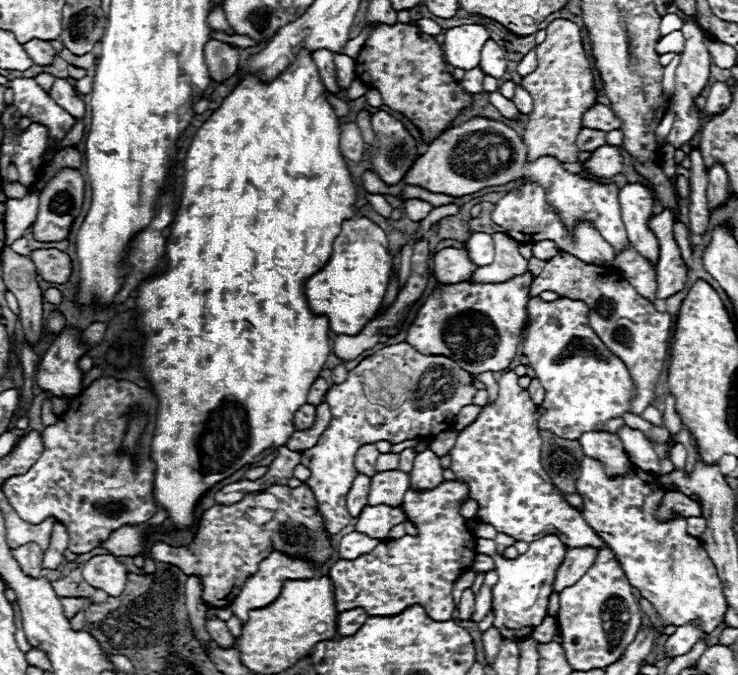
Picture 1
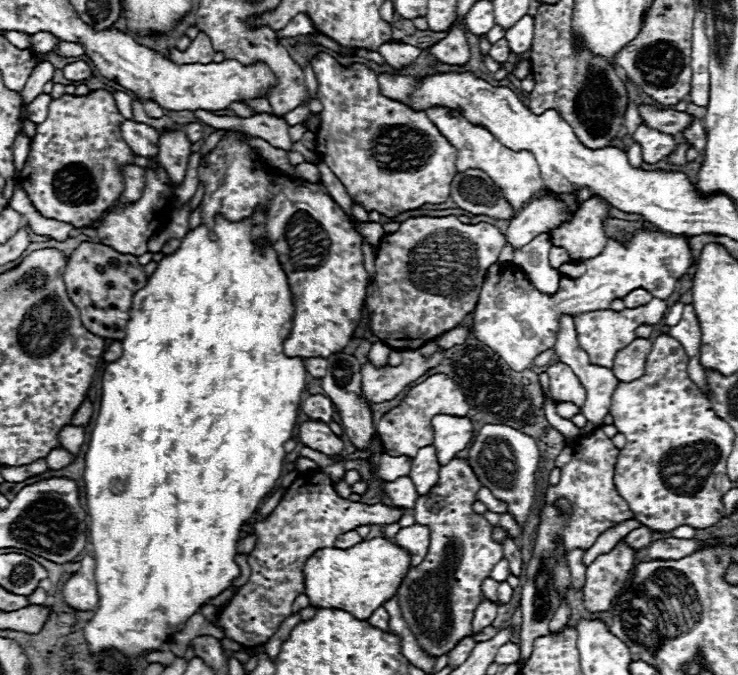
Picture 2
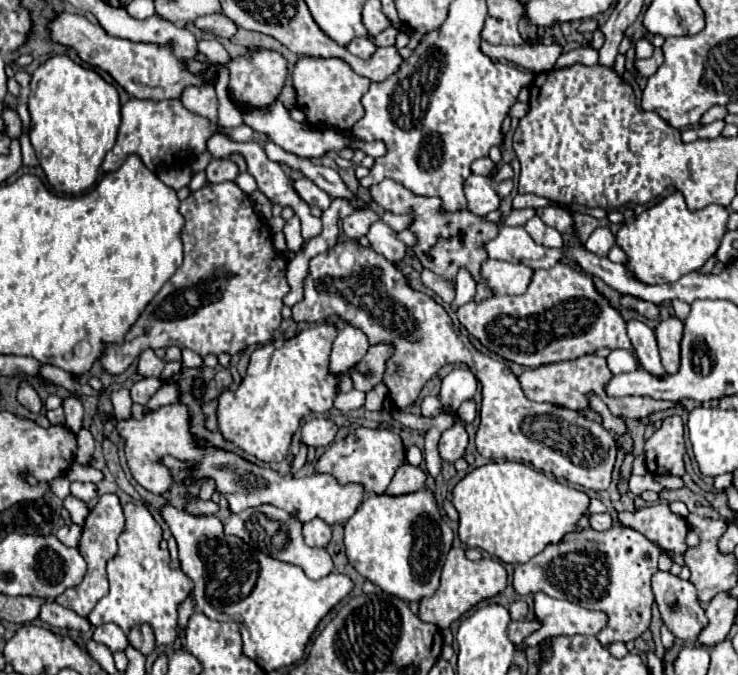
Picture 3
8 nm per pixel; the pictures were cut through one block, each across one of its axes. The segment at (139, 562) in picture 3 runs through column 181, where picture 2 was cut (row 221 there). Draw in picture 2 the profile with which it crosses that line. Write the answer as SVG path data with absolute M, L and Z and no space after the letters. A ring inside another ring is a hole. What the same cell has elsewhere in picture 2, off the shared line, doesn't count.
M592 196L584 202L584 210L576 210L572 222L558 226L558 236L552 236L552 244L568 250L572 260L590 260L608 242L604 232L606 218L610 218L610 204L600 196Z

